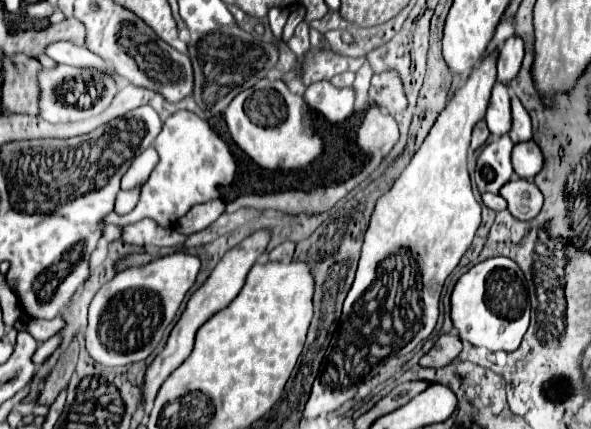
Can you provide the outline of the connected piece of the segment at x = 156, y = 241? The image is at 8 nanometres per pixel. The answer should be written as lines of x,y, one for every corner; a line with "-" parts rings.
141,220
137,224
123,228
123,242
137,244
141,248
161,248
161,246
179,246
187,236
179,234
173,228
161,228
155,220

